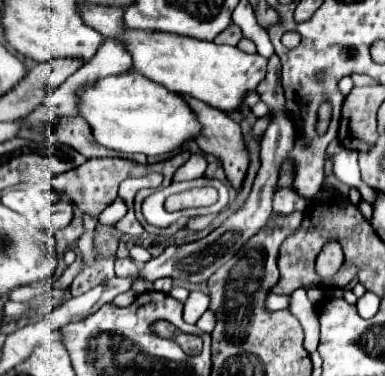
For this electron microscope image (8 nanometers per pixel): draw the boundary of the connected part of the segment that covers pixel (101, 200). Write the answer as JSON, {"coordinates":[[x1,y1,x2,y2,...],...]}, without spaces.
{"coordinates":[[182,151,182,153,176,153,172,155,170,159,166,161,160,161,160,163,152,163,152,165,140,165,136,161,130,161,130,159,120,159,120,157,104,157,104,159,88,159,84,165,72,169,72,171,66,171,64,175,58,175,54,179,54,187,58,193,66,195,82,213,88,213,88,215,100,215,118,195,118,185,126,179,126,177,140,177,140,175,148,175,152,171,156,173,162,173,164,175,164,181,172,181,172,175,176,173,176,169,190,157,188,151]]}

